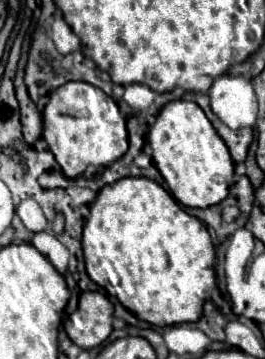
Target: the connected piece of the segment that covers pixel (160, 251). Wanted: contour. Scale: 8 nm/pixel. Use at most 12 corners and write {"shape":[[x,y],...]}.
{"shape":[[153,179],[105,185],[89,277],[141,321],[199,321],[207,227]]}

